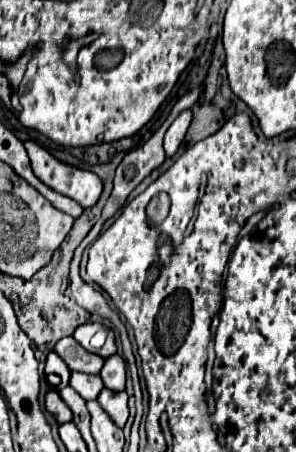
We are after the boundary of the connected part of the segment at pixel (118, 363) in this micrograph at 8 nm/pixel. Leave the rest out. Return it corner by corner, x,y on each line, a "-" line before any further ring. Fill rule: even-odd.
120,354
106,358
104,368
100,372
100,378
108,390
114,390
114,392
124,390
124,384
126,384
126,368
124,366
126,364
124,364
124,358

